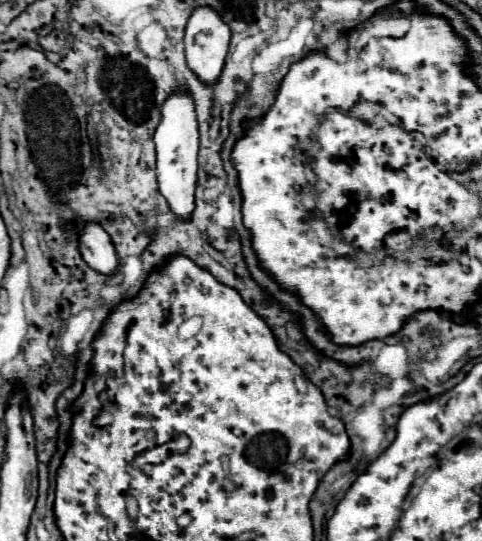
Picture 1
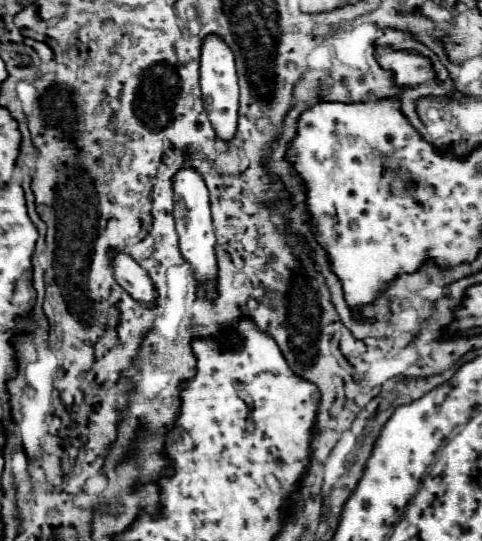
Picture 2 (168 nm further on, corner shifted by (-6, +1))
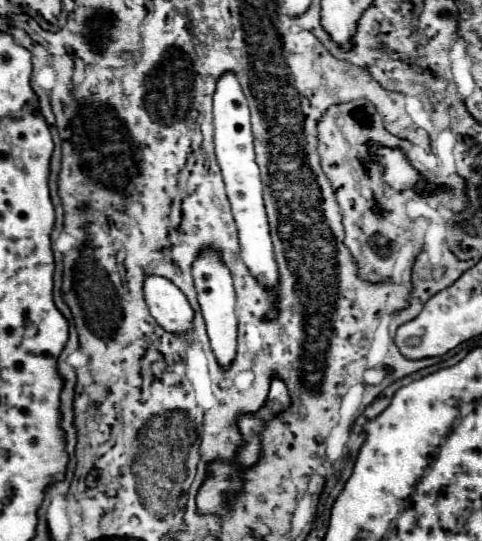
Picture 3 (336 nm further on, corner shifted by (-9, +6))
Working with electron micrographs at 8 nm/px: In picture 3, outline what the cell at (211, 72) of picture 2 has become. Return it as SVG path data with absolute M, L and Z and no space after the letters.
M224 72L216 82L214 92L214 144L216 158L226 182L226 192L232 204L232 214L238 226L238 238L242 246L242 260L264 286L276 286L278 268L274 262L272 240L268 232L268 220L264 212L262 200L262 182L260 172L254 162L254 146L252 146L252 130L250 130L250 110L248 100L242 92L242 86L234 72Z

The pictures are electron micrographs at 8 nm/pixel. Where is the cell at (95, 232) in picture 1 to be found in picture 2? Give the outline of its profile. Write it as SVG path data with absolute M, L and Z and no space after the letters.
M117 253L113 259L113 271L115 271L115 279L117 283L139 303L151 307L155 303L157 297L157 289L151 281L151 277L147 275L147 271L129 255L125 253Z

